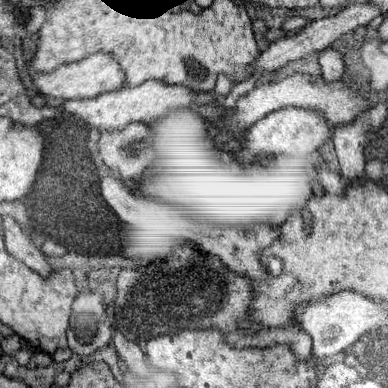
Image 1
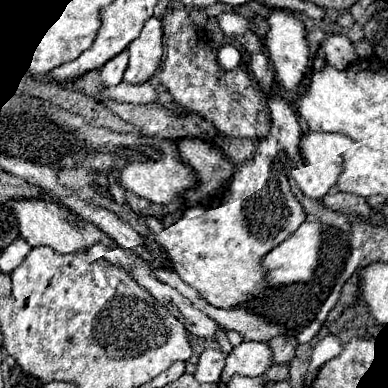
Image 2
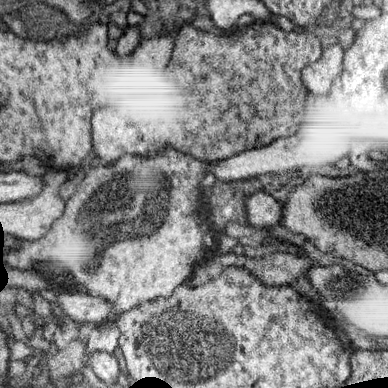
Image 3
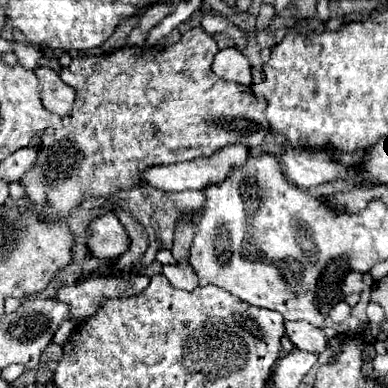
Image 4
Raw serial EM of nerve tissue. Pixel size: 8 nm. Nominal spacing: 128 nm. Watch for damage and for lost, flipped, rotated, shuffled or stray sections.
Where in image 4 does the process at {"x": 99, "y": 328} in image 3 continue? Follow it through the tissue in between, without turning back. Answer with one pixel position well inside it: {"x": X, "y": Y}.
{"x": 307, "y": 339}

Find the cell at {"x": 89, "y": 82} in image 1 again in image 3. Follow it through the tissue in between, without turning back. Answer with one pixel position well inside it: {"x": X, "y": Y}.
{"x": 227, "y": 95}

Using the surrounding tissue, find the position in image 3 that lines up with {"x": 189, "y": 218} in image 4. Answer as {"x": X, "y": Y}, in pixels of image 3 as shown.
{"x": 194, "y": 212}

